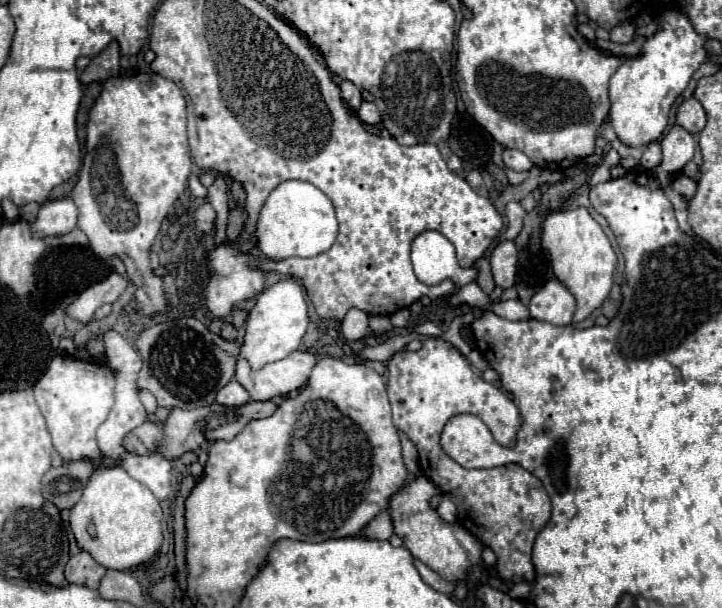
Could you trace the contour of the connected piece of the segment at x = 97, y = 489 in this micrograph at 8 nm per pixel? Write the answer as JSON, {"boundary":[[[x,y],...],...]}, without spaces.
{"boundary":[[[122,467],[98,469],[90,477],[80,501],[70,509],[70,527],[78,547],[88,551],[106,569],[148,565],[164,541],[160,501]]]}

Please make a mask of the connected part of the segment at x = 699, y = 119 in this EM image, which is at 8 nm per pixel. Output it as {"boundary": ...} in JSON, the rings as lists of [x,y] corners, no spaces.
{"boundary":[[[686,99],[676,111],[676,125],[684,127],[688,133],[700,133],[706,125],[706,113],[698,99]]]}

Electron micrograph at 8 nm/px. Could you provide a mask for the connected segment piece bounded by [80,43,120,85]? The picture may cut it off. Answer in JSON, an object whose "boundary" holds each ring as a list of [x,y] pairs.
{"boundary":[[[110,43],[108,49],[104,49],[100,55],[96,55],[90,61],[90,65],[82,71],[82,75],[80,75],[82,85],[94,83],[94,81],[104,81],[108,77],[118,75],[118,69],[120,69],[118,59],[120,59],[120,49],[116,43]]]}

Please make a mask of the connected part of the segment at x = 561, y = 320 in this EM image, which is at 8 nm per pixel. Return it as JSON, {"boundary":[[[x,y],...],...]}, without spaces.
{"boundary":[[[550,279],[538,293],[534,293],[528,307],[532,319],[566,327],[572,323],[576,299],[558,279]]]}

